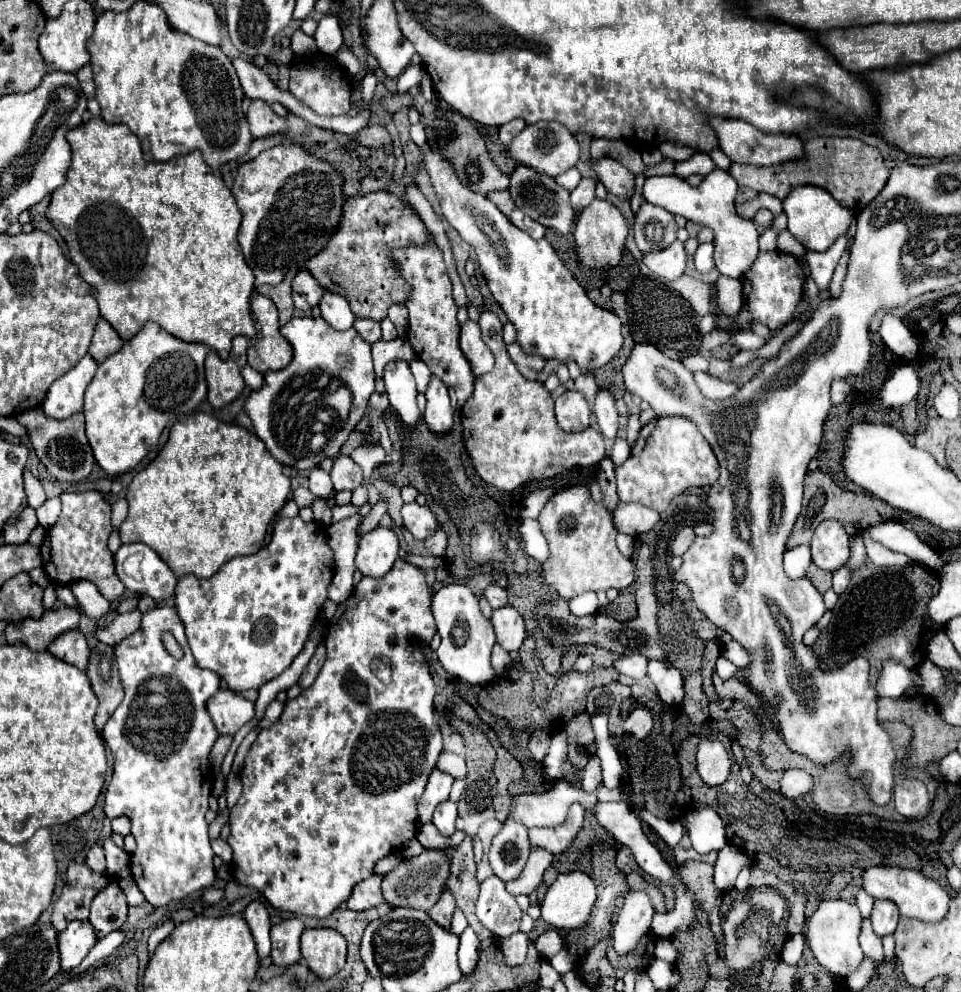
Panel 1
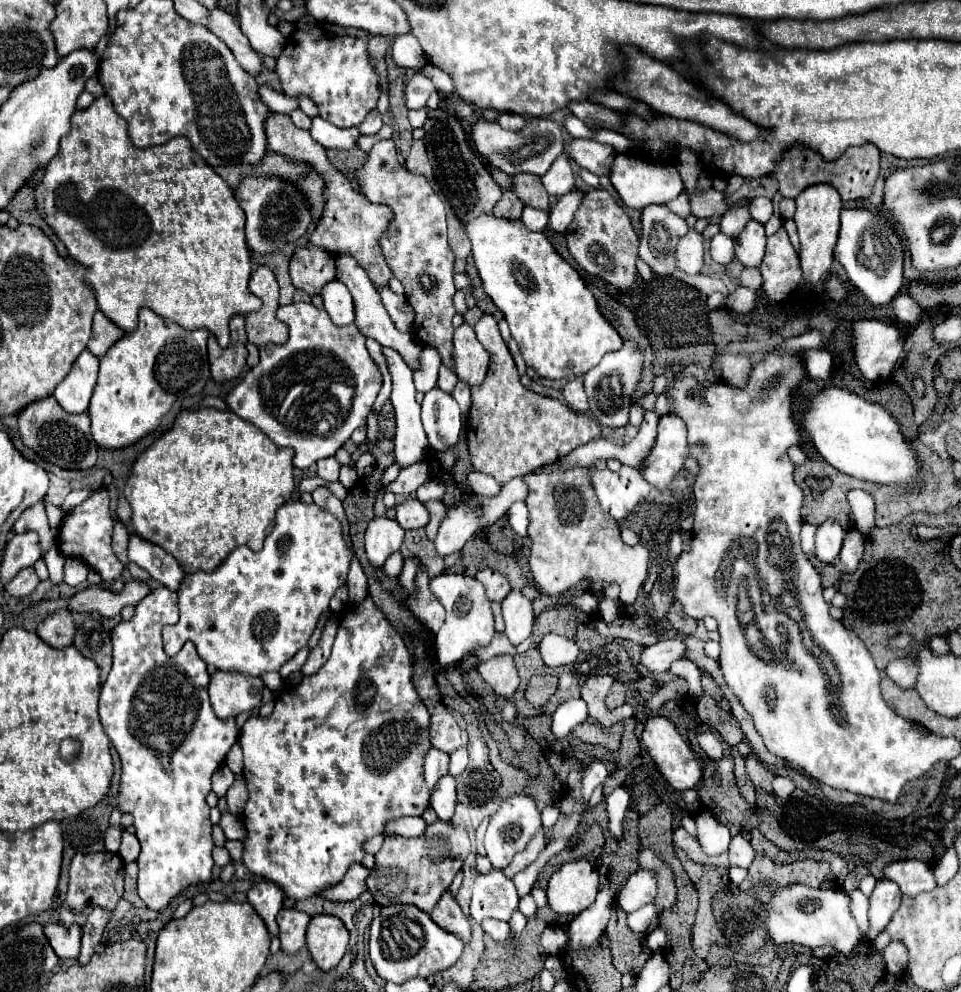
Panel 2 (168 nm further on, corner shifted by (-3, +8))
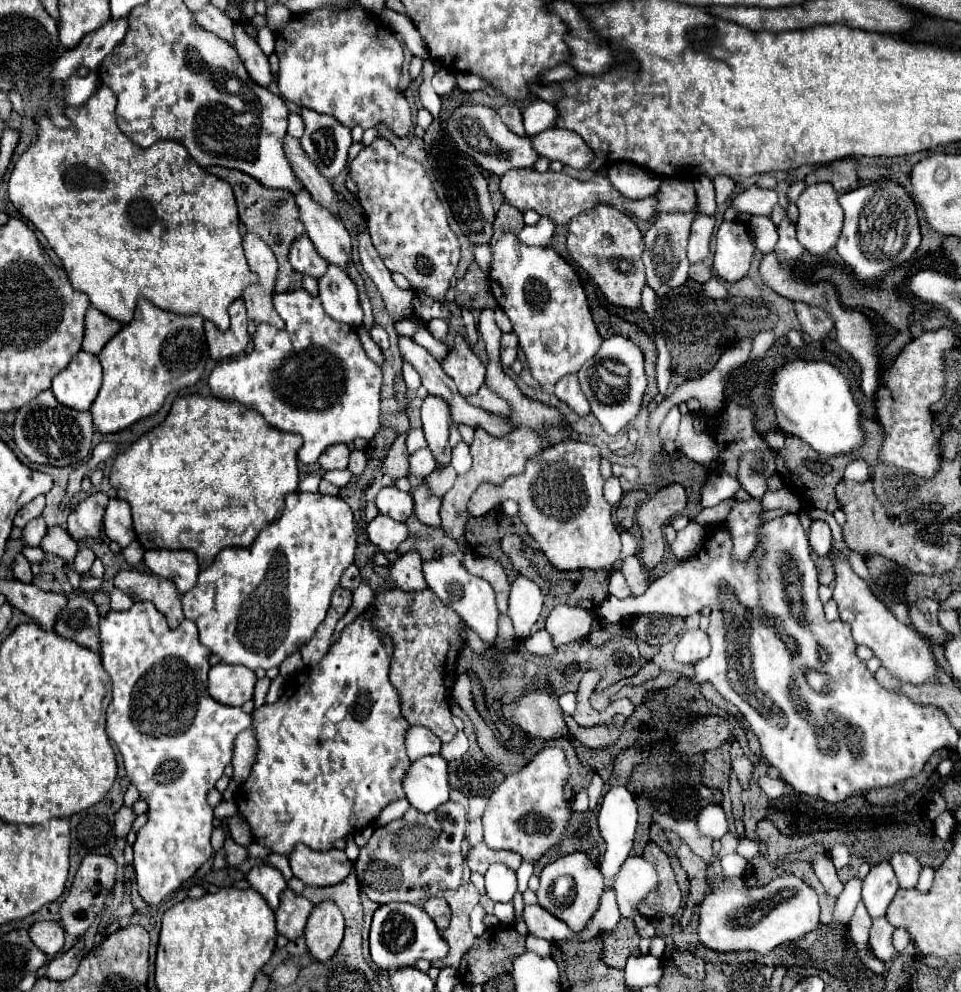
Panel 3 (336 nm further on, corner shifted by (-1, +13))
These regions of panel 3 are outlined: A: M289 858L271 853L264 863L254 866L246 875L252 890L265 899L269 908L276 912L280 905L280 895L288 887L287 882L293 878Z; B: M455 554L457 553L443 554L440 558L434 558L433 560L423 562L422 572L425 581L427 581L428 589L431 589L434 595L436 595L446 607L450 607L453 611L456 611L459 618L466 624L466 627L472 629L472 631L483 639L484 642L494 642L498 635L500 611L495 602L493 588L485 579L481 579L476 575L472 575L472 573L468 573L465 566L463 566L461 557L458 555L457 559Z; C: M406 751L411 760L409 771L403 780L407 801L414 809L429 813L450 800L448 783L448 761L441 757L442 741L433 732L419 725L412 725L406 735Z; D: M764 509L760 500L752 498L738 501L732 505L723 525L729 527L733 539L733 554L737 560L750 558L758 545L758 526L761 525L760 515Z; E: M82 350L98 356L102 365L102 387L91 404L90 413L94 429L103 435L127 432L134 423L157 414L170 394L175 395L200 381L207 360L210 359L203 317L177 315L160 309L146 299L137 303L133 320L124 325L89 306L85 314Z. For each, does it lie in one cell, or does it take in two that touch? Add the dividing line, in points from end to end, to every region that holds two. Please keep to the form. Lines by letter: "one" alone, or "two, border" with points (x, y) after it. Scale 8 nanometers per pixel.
A: two, border (263, 863), (274, 866), (286, 882)
B: one
C: two, border (439, 754), (425, 755), (412, 762)
D: one
E: two, border (123, 325), (105, 344), (98, 353), (98, 356)

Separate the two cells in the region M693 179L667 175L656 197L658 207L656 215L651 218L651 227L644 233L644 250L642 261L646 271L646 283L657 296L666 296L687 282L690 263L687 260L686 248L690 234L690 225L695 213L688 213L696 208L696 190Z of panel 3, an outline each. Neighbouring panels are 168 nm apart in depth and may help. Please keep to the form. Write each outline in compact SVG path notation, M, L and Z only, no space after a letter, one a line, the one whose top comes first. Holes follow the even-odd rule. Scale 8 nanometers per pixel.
M667 175L656 197L656 212L691 212L696 208L696 190L693 179Z
M658 212L651 218L651 227L644 233L644 250L642 261L646 271L646 283L657 296L666 296L687 282L690 263L687 260L686 248L690 234L690 225L695 213Z

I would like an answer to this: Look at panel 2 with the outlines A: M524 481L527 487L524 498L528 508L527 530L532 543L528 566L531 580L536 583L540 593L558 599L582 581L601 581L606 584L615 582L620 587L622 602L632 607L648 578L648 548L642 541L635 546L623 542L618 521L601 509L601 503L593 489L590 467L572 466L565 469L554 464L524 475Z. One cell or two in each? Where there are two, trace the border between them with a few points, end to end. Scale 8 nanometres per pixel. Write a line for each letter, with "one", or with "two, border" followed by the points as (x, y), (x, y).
A: one

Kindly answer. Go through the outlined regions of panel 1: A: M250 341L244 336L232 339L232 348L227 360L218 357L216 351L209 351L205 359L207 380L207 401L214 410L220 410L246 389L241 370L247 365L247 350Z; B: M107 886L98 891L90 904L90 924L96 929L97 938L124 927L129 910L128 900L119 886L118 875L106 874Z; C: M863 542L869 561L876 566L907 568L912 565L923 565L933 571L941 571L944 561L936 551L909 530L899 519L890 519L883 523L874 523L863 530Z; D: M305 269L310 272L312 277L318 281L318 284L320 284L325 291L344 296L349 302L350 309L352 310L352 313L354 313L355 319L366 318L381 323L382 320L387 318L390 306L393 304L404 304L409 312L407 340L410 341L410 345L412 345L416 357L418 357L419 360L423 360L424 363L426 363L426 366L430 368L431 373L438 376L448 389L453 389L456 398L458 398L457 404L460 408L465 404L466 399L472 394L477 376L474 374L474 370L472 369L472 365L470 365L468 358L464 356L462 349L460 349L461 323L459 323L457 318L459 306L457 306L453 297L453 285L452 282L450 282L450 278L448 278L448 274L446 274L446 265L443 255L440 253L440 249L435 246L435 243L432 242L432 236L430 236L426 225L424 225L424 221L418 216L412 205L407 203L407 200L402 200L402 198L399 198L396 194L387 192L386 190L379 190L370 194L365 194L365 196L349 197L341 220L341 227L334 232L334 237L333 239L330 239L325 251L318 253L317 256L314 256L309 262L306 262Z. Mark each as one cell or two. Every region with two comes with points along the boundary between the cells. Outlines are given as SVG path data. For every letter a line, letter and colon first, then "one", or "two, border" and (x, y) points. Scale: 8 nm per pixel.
A: one
B: one
C: two, border (863, 534), (893, 550), (904, 553), (916, 563)
D: two, border (431, 242), (423, 246), (396, 248), (392, 252), (399, 273), (410, 287), (406, 304)

